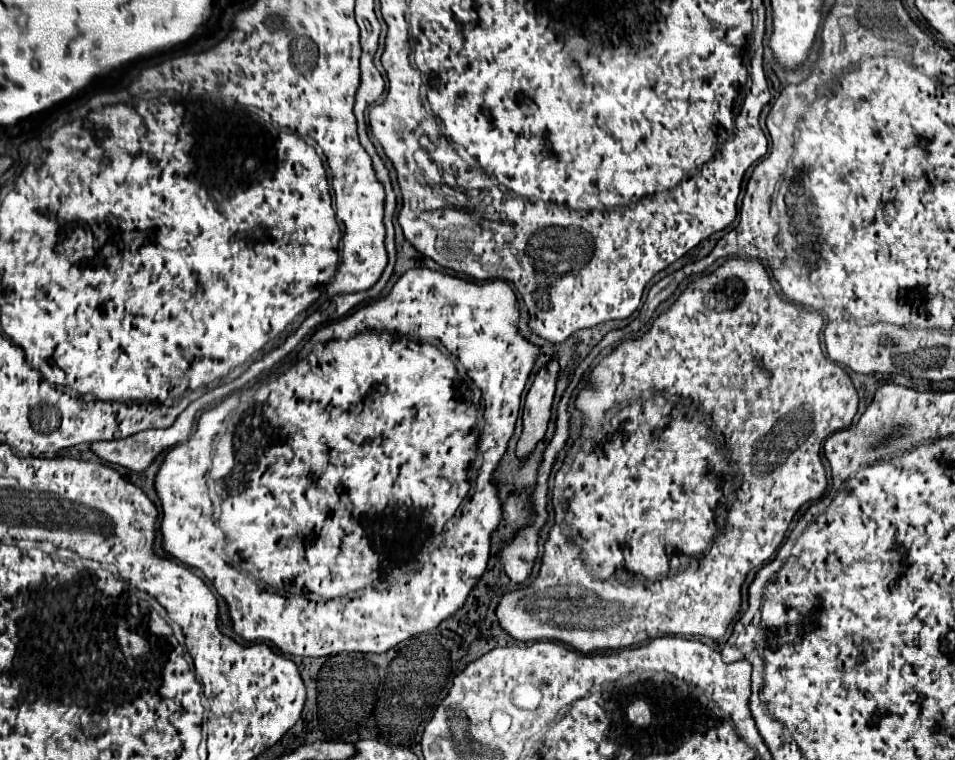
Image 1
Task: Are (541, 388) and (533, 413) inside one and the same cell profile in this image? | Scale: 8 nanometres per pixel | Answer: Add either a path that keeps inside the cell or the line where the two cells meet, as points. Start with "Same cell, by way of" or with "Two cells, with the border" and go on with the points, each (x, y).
Same cell, by way of (535, 404)

